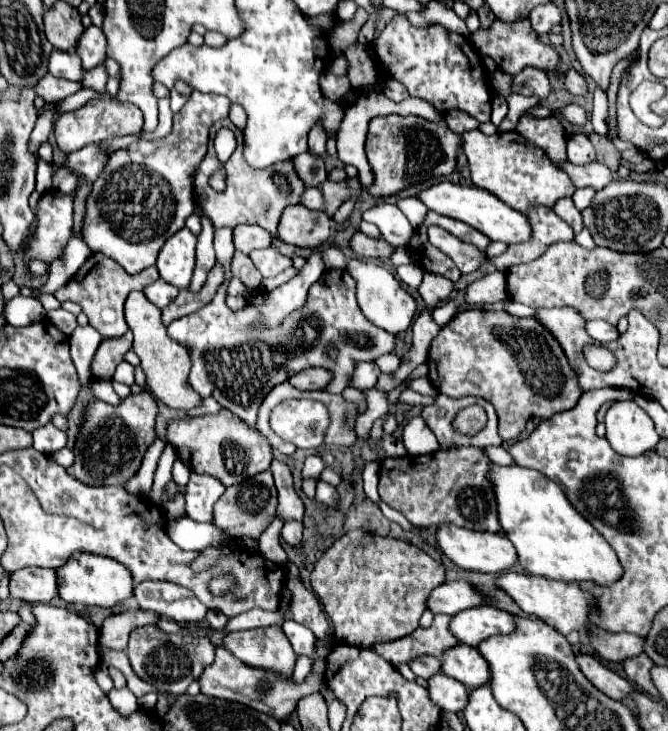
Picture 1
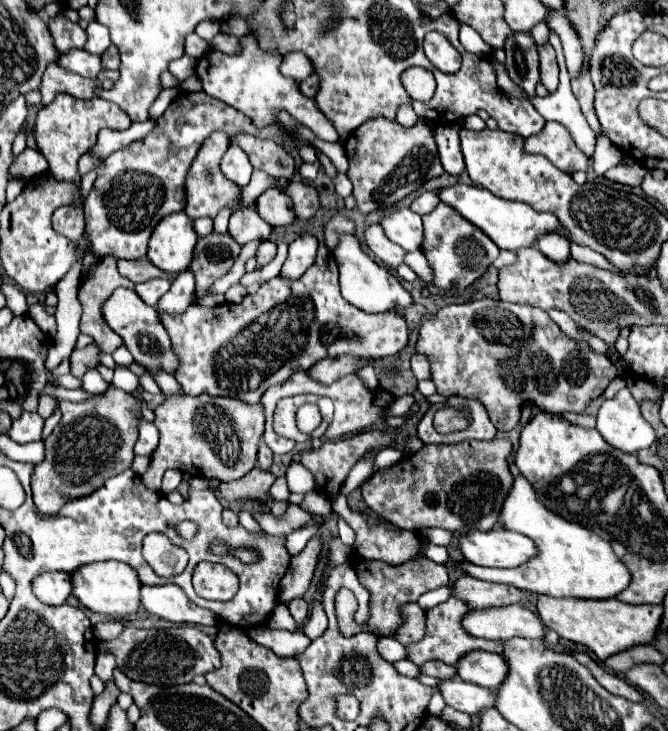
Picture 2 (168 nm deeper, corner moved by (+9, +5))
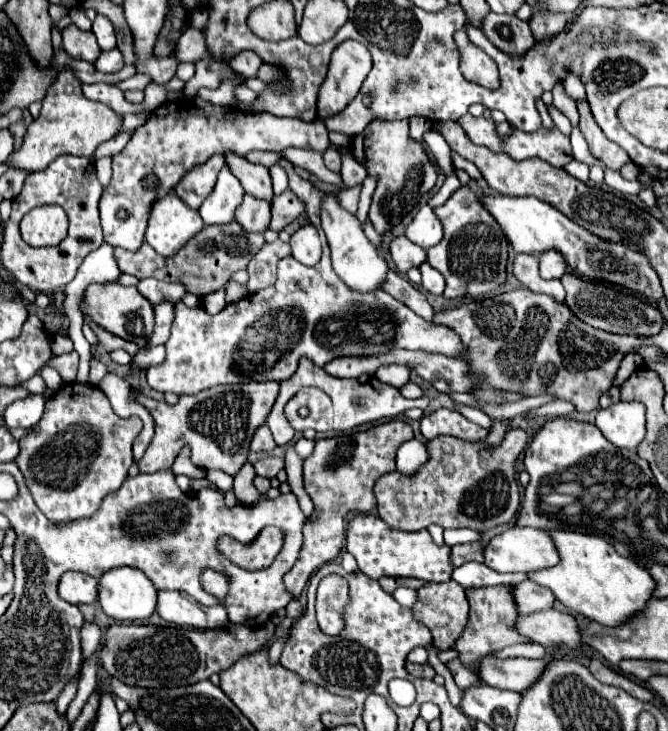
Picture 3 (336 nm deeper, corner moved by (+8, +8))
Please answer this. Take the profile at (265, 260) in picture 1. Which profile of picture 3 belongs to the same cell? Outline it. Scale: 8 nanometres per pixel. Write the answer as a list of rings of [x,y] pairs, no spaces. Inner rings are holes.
[[[281,239],[267,243],[247,267],[247,273],[249,273],[247,289],[249,289],[249,293],[257,293],[259,289],[273,285],[275,275],[277,275],[277,263],[287,255],[291,255],[289,243],[285,243]]]

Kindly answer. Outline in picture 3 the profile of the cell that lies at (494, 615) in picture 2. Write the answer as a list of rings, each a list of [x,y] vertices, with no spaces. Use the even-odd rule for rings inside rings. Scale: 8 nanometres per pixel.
[[[557,609],[521,615],[517,631],[543,647],[569,647],[573,651],[583,645],[577,619],[571,613],[561,613]]]

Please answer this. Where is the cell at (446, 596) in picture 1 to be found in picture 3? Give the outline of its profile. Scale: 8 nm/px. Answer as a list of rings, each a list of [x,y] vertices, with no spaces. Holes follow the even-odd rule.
[[[523,581],[523,583],[515,585],[513,593],[515,593],[517,609],[523,615],[537,613],[543,609],[551,609],[555,605],[555,595],[547,587],[535,585],[533,581]]]

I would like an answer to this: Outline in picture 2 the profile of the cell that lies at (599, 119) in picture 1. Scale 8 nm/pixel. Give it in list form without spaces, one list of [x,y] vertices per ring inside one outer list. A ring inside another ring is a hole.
[[[602,132],[596,140],[596,150],[592,156],[592,168],[598,176],[602,176],[606,170],[618,166],[622,156],[624,156],[622,150],[618,146],[614,146],[614,142],[608,138],[606,132]]]

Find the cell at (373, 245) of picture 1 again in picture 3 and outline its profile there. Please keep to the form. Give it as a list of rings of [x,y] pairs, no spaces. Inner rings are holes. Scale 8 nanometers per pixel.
[[[395,237],[391,241],[391,255],[397,263],[397,269],[405,275],[411,267],[419,267],[427,261],[427,251],[415,243],[411,243],[407,237]]]

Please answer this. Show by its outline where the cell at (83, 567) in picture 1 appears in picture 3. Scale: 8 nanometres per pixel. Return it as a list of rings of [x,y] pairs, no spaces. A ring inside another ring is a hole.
[[[117,567],[99,579],[99,605],[119,621],[147,619],[155,613],[157,589],[143,571]]]

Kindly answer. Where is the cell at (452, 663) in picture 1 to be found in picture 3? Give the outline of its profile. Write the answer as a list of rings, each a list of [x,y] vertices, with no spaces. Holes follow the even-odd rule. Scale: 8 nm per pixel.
[[[485,659],[481,663],[479,677],[491,687],[523,693],[543,675],[545,667],[545,659]]]

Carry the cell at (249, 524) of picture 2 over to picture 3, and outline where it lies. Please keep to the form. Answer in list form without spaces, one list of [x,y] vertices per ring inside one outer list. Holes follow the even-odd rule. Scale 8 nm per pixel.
[[[220,470],[206,471],[206,478],[218,490],[233,491],[233,477]]]

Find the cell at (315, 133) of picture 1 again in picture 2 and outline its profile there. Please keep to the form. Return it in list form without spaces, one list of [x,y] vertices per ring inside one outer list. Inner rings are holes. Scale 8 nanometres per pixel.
[[[302,142],[302,144],[298,146],[298,154],[300,154],[300,158],[302,158],[304,162],[314,162],[314,160],[316,160],[316,148],[314,148],[312,142]]]

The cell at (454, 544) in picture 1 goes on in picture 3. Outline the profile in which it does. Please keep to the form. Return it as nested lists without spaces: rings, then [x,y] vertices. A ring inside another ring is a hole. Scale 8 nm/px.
[[[509,527],[503,533],[495,535],[485,549],[485,565],[499,573],[531,573],[547,569],[559,563],[559,551],[555,549],[553,539],[547,531],[531,527]]]

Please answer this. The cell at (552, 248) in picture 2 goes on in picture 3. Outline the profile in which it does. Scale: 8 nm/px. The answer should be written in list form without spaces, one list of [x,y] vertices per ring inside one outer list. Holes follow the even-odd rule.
[[[547,251],[539,259],[541,259],[541,277],[543,279],[561,279],[567,273],[567,265],[559,253]]]

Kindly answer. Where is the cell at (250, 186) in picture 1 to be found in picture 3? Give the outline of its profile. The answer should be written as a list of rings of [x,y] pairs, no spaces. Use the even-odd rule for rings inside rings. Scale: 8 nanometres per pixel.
[[[223,155],[211,157],[205,165],[197,165],[195,169],[191,169],[175,185],[173,193],[177,193],[177,197],[181,197],[191,209],[199,209],[203,199],[213,191],[215,181],[217,181],[217,173],[223,169],[223,165],[225,165]]]

